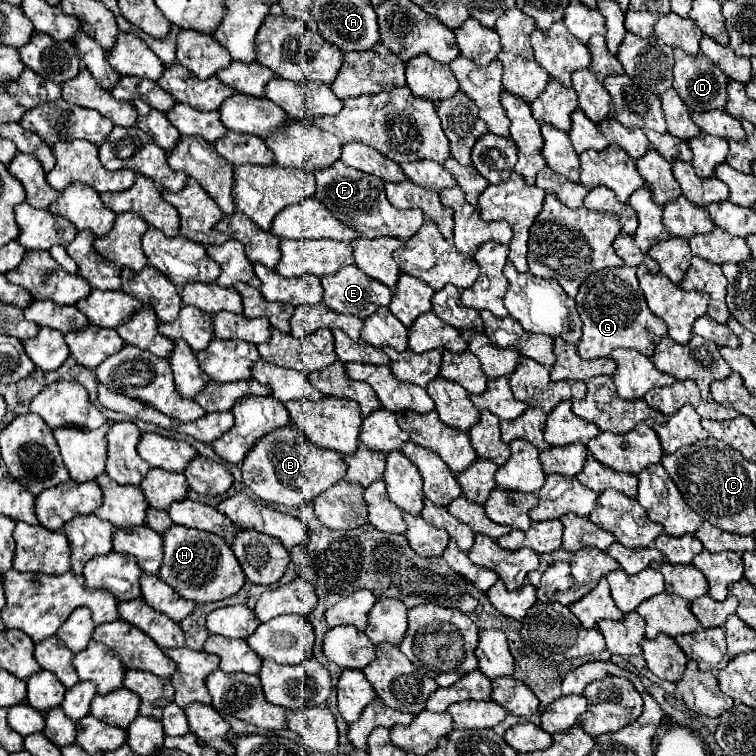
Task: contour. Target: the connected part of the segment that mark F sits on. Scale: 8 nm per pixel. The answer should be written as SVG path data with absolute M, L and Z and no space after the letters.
M336 160L332 166L316 170L316 194L318 198L340 222L358 230L364 238L394 236L398 240L408 240L424 222L422 210L396 210L384 192L384 182L372 174L354 170Z

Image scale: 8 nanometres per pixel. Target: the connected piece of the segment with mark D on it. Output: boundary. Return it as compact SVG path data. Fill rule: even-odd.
M674 48L674 90L680 94L684 104L690 110L722 110L726 104L726 74L706 56L686 54L680 48Z

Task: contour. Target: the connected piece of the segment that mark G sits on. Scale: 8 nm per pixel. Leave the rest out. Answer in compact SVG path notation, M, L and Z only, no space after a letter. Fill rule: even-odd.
M630 266L606 268L590 274L580 286L576 306L584 322L578 354L588 360L608 356L614 348L634 348L644 356L652 356L656 344L668 332L666 322L650 312L636 280L636 268Z

